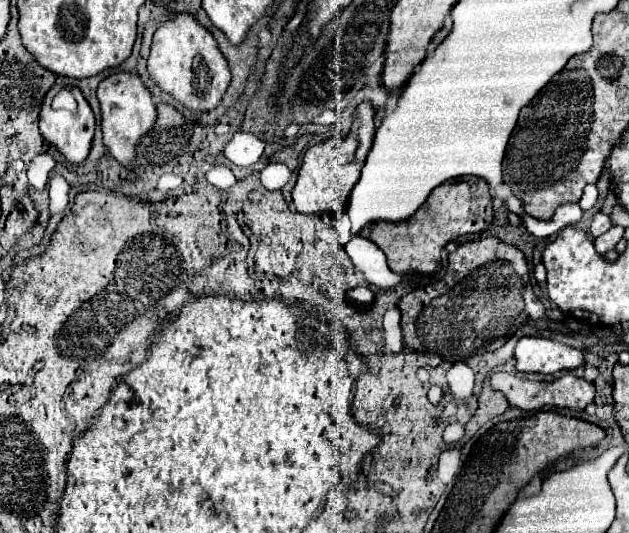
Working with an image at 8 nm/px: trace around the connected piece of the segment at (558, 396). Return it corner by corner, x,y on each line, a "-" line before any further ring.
494,372
490,376
490,386
492,390
500,390
508,402
520,410
542,410
546,406
550,408
570,408
576,412
582,412
592,400
594,400
594,384
586,382
584,378
576,378
572,374
566,374
554,382
532,382
532,380
522,380
506,372

